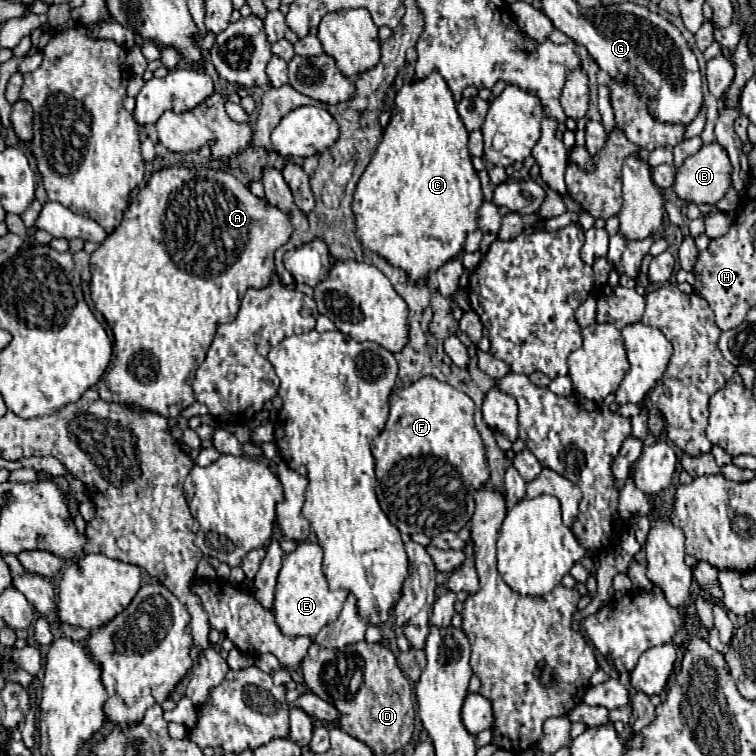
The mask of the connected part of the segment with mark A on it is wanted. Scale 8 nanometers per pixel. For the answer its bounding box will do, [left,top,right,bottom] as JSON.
[90,167,292,419]

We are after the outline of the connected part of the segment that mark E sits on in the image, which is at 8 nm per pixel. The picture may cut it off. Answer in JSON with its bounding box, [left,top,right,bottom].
[274,543,348,637]

